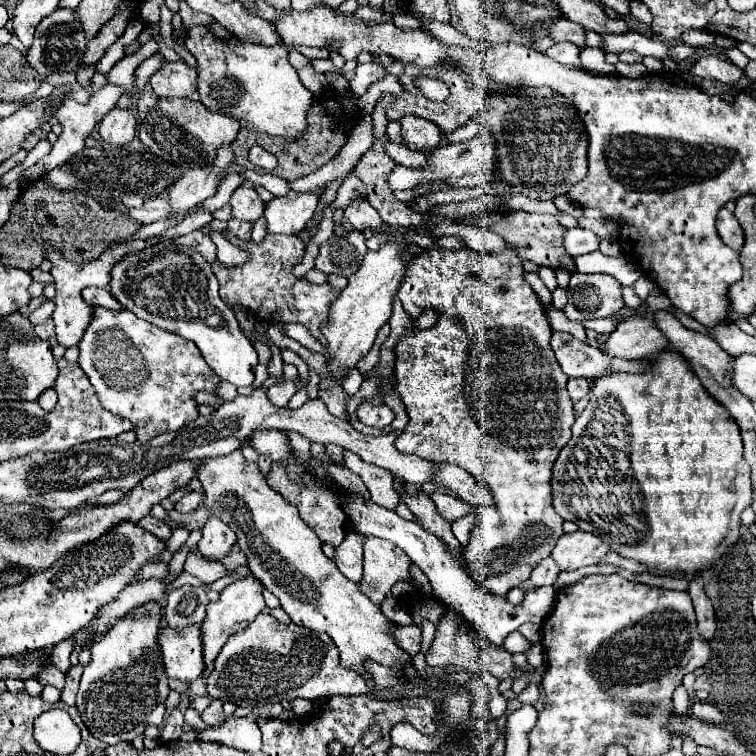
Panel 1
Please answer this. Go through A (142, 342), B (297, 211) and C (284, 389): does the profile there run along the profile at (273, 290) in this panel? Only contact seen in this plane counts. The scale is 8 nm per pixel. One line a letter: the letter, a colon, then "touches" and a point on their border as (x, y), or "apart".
A: apart
B: touches (283, 234)
C: apart

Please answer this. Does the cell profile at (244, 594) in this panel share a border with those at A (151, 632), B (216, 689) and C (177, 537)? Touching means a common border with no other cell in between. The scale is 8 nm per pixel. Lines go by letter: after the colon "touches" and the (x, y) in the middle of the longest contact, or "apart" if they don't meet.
A: apart
B: touches (227, 640)
C: apart

